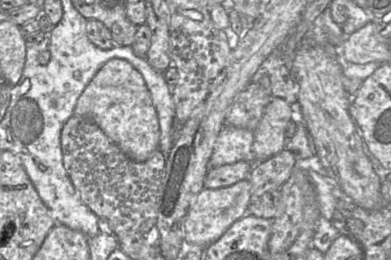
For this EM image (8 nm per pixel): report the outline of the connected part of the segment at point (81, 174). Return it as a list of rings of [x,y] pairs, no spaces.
[[[73,114],[64,124],[60,144],[64,168],[81,201],[108,222],[115,236],[147,234],[156,225],[158,191],[165,156],[156,150],[143,162],[127,157],[91,119]]]

